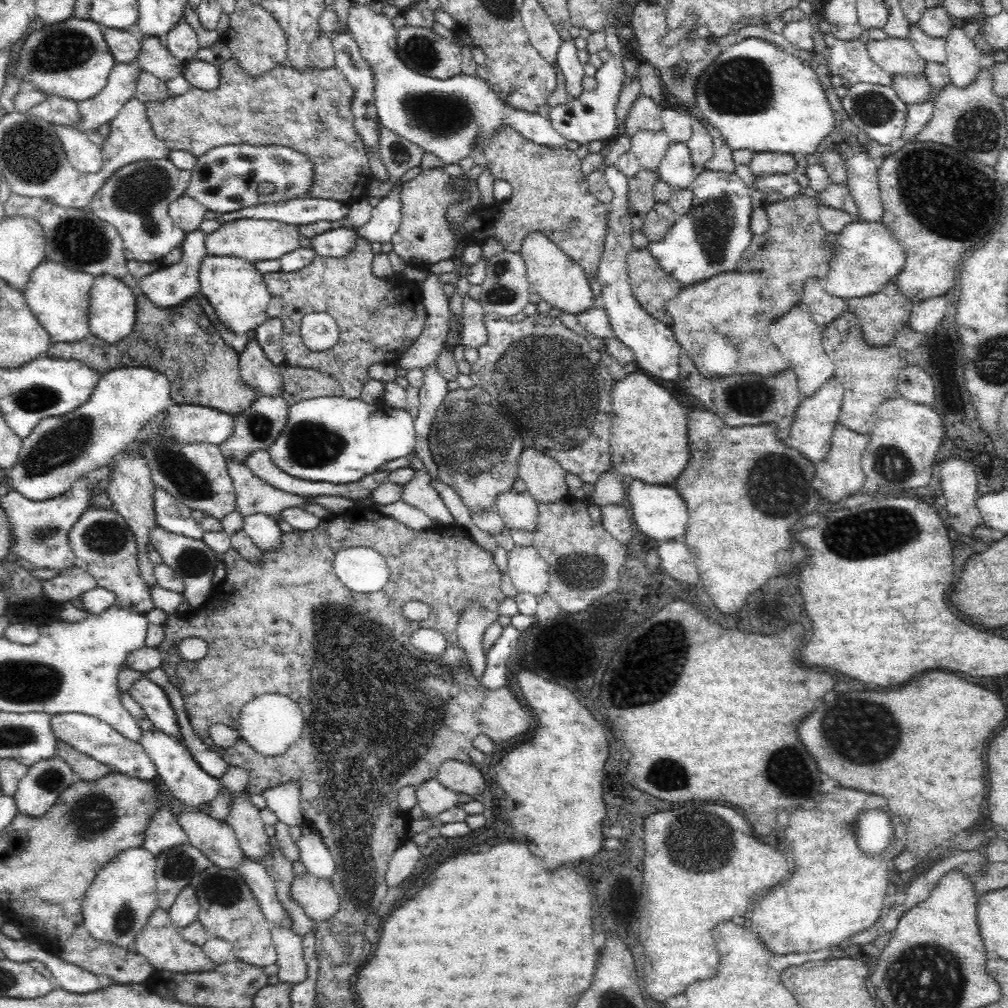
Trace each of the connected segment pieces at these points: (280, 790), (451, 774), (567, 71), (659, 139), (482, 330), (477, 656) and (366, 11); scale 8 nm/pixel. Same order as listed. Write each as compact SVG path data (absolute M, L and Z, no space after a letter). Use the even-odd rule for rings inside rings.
M286 780L274 788L266 789L262 795L267 800L267 808L274 812L277 821L289 828L303 824L301 790L297 782Z
M444 761L439 766L436 777L446 788L457 793L464 793L475 798L484 792L484 778L478 766L472 762Z
M573 39L563 41L557 54L557 64L562 74L564 74L565 87L569 98L576 98L584 91L582 84L582 79L585 75L583 64L580 63L576 54L577 46Z
M636 130L632 137L629 137L631 151L638 157L642 168L657 170L658 164L664 158L665 152L671 143L666 131L658 130Z
M467 293L462 300L461 322L463 330L459 345L462 348L478 348L488 341L488 330L485 325L485 311L479 299L470 297Z
M470 606L459 619L459 626L456 627L459 647L467 654L473 675L476 678L482 676L486 668L485 649L482 644L484 630L499 618L499 612L495 613Z
M353 4L349 8L347 28L349 28L350 36L358 45L362 59L372 69L374 102L381 123L394 131L396 135L420 146L424 152L435 154L442 164L458 164L460 160L464 160L472 154L472 150L479 145L479 142L484 143L486 140L492 140L498 131L503 131L506 127L512 128L512 130L520 133L523 138L542 146L560 148L566 145L566 138L554 131L550 121L538 113L526 112L522 108L512 108L512 105L504 101L486 80L476 74L469 75L462 72L452 76L452 78L440 80L418 74L408 68L408 65L403 63L397 53L398 31L396 31L392 19L386 17L384 13L378 14L369 6Z

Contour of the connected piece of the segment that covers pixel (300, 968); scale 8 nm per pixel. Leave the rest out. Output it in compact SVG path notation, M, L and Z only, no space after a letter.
M273 925L271 939L277 953L276 974L279 982L296 984L306 980L306 963L303 958L302 939L282 925Z

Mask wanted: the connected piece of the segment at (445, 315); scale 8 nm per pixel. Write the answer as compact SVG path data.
M426 270L426 276L418 285L420 289L420 300L423 302L427 310L427 323L424 334L417 338L408 349L402 351L398 360L396 360L395 366L398 368L400 373L405 373L410 370L428 370L430 366L434 366L438 356L440 356L444 349L444 341L446 340L446 334L449 330L448 320L450 320L449 309L449 297L442 290L442 284L440 284L438 274Z

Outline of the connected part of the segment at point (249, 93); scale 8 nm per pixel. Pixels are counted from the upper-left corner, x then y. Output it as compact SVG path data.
M236 61L223 62L218 66L218 74L220 75L218 88L211 91L203 91L194 87L190 87L190 90L183 94L182 96L172 96L167 101L163 103L158 102L147 102L146 111L149 120L151 121L152 128L156 137L166 143L166 146L170 150L190 150L194 156L204 156L212 148L224 144L239 145L239 144L249 144L252 146L284 146L291 148L294 151L302 153L305 157L310 159L312 162L312 172L314 172L312 178L312 186L308 188L308 194L305 196L310 196L312 198L328 198L338 202L356 202L361 199L360 194L356 194L356 182L360 176L368 178L369 181L372 180L371 168L369 167L369 156L367 155L366 148L362 144L360 136L358 136L355 130L355 118L353 112L351 111L351 104L355 95L355 90L352 85L347 81L347 78L338 70L338 67L327 68L326 70L312 69L308 68L303 73L294 71L290 66L280 66L271 70L270 73L259 77L251 77L246 75L240 65Z

